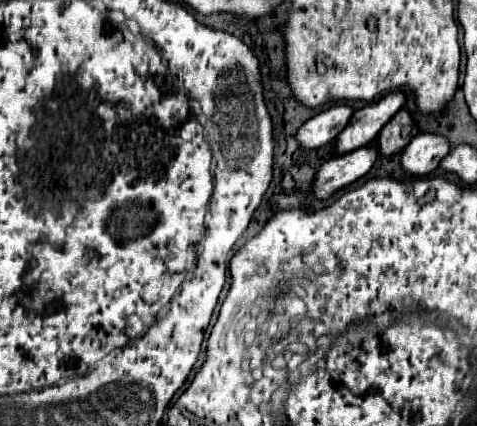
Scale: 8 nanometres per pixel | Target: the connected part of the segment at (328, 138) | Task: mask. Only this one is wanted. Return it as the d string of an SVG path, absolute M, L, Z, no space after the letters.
M332 106L316 116L312 116L308 122L304 122L298 132L294 134L294 138L298 140L300 148L306 150L316 150L322 148L324 144L332 142L342 128L346 126L346 122L352 116L352 108L350 106Z

